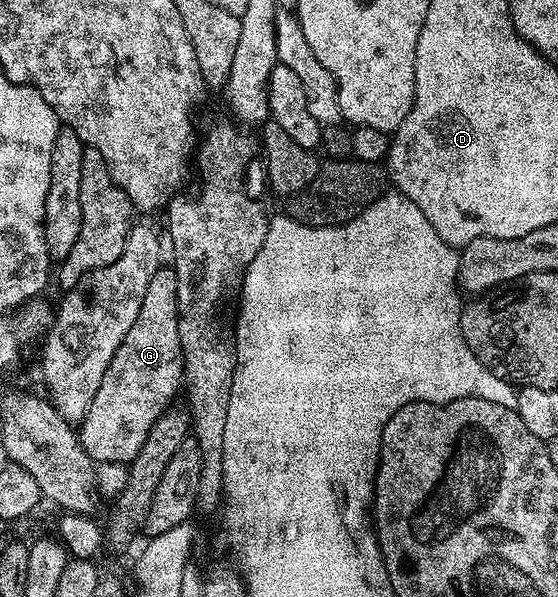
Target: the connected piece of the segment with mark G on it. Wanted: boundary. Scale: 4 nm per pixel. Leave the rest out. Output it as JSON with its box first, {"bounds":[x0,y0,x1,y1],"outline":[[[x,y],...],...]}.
{"bounds":[80,266,184,464],"outline":[[[163,266],[156,274],[152,274],[152,282],[148,282],[148,290],[140,302],[140,314],[136,314],[136,322],[132,322],[132,330],[120,342],[116,354],[112,354],[112,362],[108,362],[108,370],[104,370],[104,382],[100,382],[100,390],[96,390],[96,398],[86,411],[80,425],[82,449],[91,460],[97,462],[116,462],[126,464],[136,458],[140,446],[144,446],[144,438],[148,438],[148,430],[156,422],[160,414],[171,407],[174,395],[179,395],[180,385],[184,380],[182,371],[182,347],[180,346],[180,300],[178,304],[178,276],[173,267]]]}

